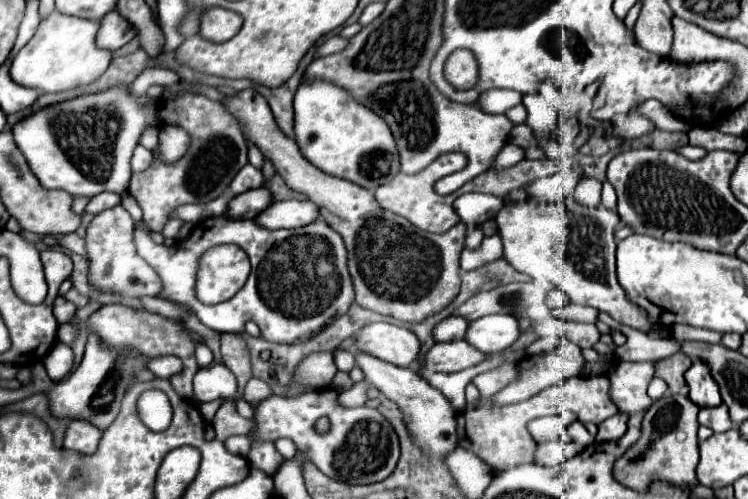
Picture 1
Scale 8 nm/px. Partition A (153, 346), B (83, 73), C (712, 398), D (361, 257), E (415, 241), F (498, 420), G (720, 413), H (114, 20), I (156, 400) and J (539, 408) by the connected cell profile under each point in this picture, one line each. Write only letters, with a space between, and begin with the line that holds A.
A
B
C
D E
F J
G
H
I

